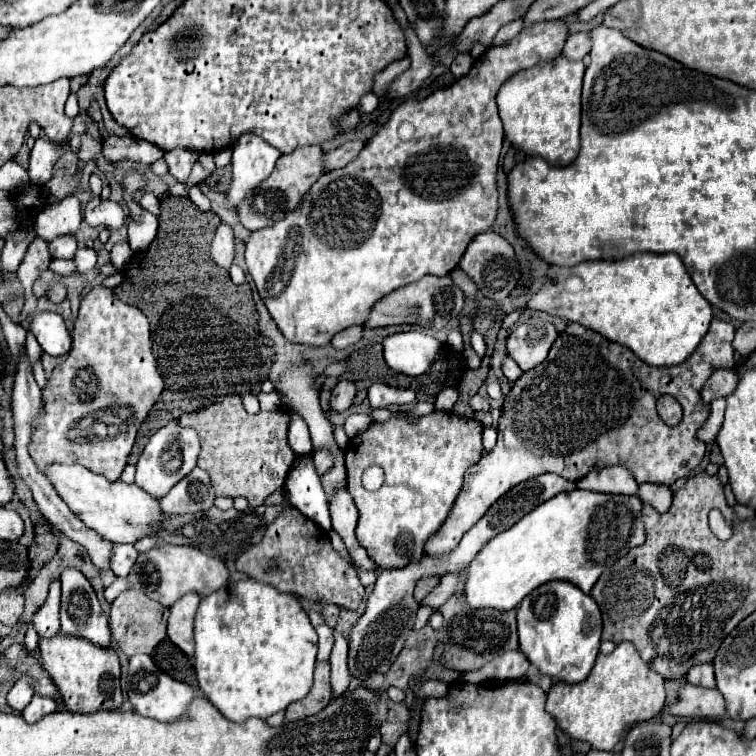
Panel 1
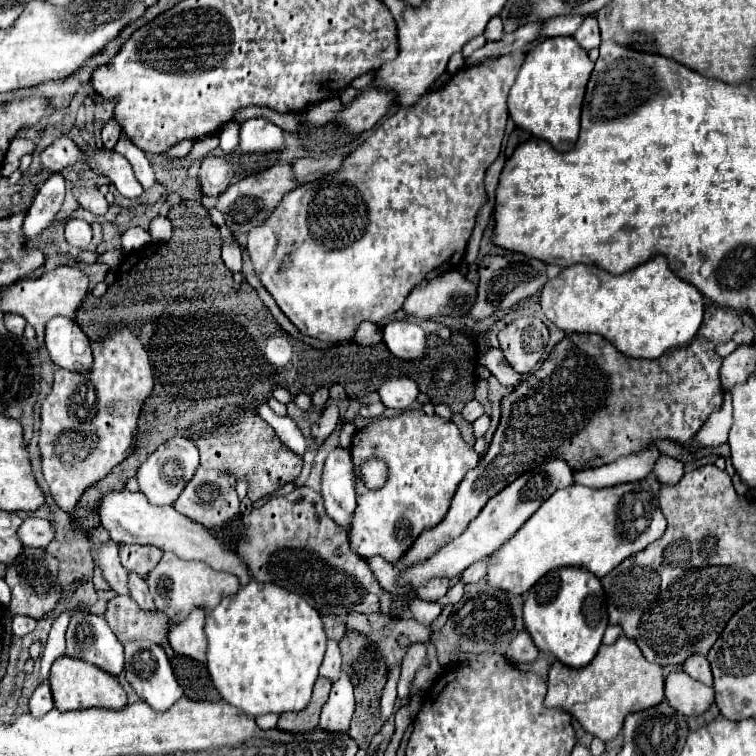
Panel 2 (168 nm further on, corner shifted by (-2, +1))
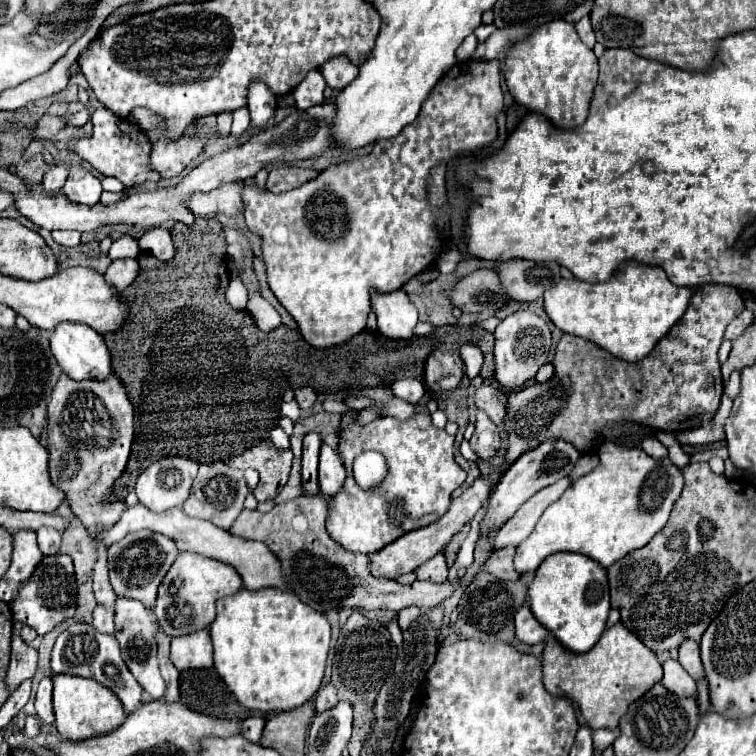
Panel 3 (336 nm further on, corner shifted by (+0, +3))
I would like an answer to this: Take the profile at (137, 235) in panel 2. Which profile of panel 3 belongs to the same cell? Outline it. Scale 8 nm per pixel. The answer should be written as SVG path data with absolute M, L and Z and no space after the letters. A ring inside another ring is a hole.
M151 228L147 230L141 238L139 238L139 246L145 252L151 252L153 256L161 258L161 260L169 260L173 258L173 242L171 242L171 234L165 228Z

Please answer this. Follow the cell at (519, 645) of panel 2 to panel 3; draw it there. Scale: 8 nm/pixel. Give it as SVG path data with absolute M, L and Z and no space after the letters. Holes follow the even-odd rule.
M527 604L515 614L515 634L523 644L539 644L547 638L547 630L533 618Z

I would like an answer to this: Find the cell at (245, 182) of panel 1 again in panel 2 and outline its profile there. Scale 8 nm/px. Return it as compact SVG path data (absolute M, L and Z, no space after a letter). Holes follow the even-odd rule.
M257 118L247 120L241 124L241 152L255 154L255 152L275 152L283 150L283 130L269 120Z

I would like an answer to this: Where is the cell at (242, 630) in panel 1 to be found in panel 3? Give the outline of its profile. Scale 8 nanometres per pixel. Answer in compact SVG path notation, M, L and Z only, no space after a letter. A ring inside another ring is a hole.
M241 588L237 594L217 600L217 618L209 626L209 632L215 650L217 674L235 694L237 702L249 710L259 710L265 714L279 710L293 710L303 702L311 700L317 688L321 686L331 628L321 612L301 602L291 592L283 592L277 588L261 588L249 592Z

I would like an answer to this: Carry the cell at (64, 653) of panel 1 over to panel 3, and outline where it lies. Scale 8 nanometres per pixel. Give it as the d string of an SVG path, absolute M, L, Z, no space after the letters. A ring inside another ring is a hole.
M73 674L53 676L53 708L57 718L55 726L65 738L89 738L93 734L105 734L115 730L125 720L125 708L111 690L95 680Z

